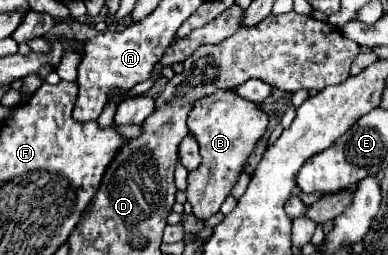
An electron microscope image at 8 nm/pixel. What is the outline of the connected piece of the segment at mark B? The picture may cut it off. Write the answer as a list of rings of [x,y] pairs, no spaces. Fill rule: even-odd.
[[[218,90],[194,104],[194,110],[188,118],[188,128],[200,144],[202,162],[188,174],[186,194],[194,216],[204,222],[214,216],[220,210],[222,202],[228,198],[256,142],[268,128],[268,114],[256,102],[250,102],[248,98],[236,94],[236,90]]]

